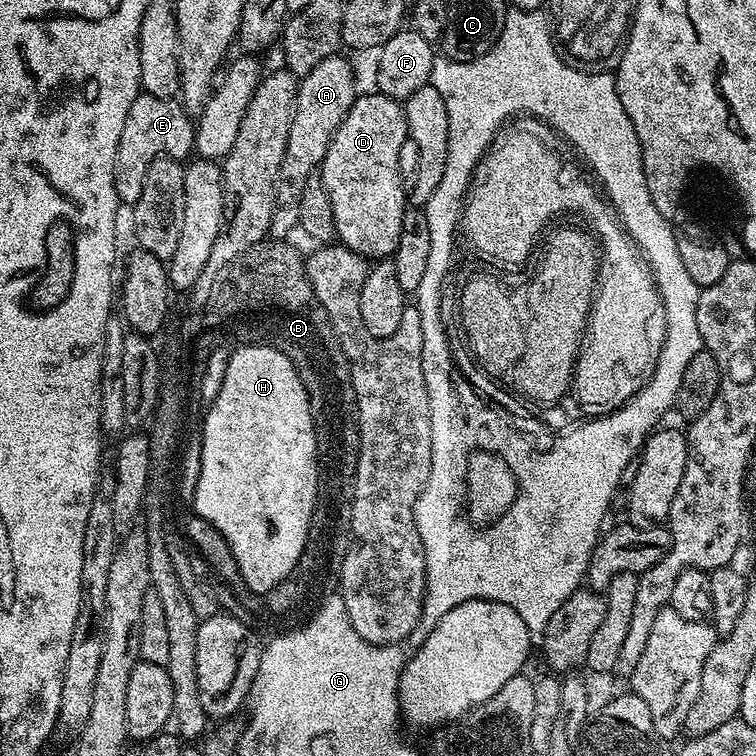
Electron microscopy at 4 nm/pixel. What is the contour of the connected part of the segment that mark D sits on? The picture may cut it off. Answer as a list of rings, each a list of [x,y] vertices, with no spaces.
[[[379,91],[357,95],[346,118],[332,136],[326,158],[318,169],[325,189],[329,192],[336,235],[339,243],[348,251],[357,252],[365,258],[388,258],[395,253],[398,234],[402,234],[402,214],[406,207],[406,183],[400,177],[400,151],[408,143],[408,123],[401,101],[381,96]]]

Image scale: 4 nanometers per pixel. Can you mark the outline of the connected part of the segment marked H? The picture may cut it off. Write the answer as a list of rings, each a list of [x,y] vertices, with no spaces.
[[[260,342],[244,344],[233,351],[228,364],[223,368],[222,386],[217,397],[207,405],[208,413],[204,416],[204,432],[200,436],[202,446],[202,470],[198,474],[196,493],[190,501],[191,507],[196,507],[195,515],[212,524],[222,534],[222,538],[230,546],[234,554],[234,562],[238,562],[238,570],[244,579],[244,587],[248,592],[252,590],[267,590],[271,584],[291,568],[294,554],[299,553],[305,529],[308,525],[308,512],[312,511],[312,488],[316,488],[316,472],[312,472],[312,424],[308,424],[308,403],[304,401],[304,392],[300,392],[298,370],[294,370],[288,360],[278,358],[276,352],[267,352],[267,348]]]

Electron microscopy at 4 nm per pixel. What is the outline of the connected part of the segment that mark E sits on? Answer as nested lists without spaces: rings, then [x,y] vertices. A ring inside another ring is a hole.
[[[147,94],[137,96],[134,106],[130,106],[130,114],[126,114],[126,126],[122,126],[122,138],[118,142],[114,178],[117,201],[121,205],[136,205],[138,198],[142,198],[142,185],[146,182],[146,170],[150,162],[159,156],[187,161],[193,155],[195,146],[196,126],[193,117],[179,99],[167,100]]]

